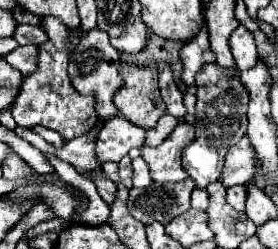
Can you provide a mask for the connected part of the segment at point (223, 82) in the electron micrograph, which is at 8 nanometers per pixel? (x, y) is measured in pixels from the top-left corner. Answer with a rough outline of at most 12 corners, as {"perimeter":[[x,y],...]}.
{"perimeter":[[196,75],[196,139],[182,169],[198,189],[218,181],[246,135],[240,75]]}

